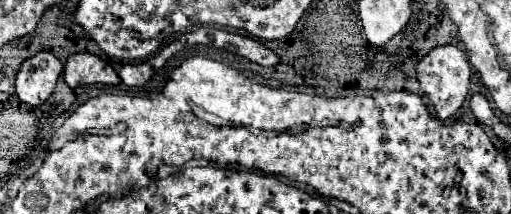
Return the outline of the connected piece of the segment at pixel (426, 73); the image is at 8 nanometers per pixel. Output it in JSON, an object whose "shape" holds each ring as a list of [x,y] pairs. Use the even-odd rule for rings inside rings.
{"shape":[[[445,45],[445,47],[437,47],[433,49],[429,55],[425,55],[419,65],[417,65],[417,81],[421,85],[421,91],[429,97],[433,109],[435,109],[435,117],[437,119],[449,119],[465,101],[467,93],[469,93],[469,81],[471,81],[471,67],[467,61],[467,53],[453,47],[453,45]]]}

